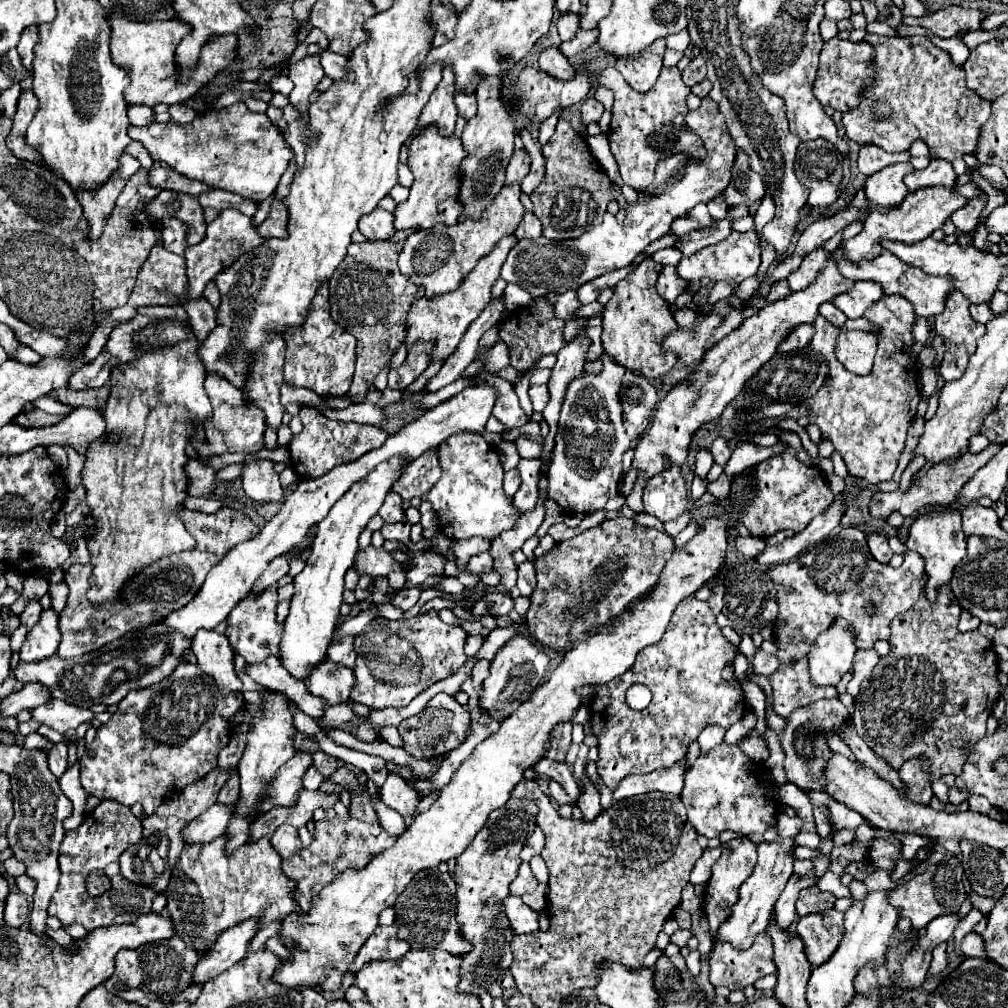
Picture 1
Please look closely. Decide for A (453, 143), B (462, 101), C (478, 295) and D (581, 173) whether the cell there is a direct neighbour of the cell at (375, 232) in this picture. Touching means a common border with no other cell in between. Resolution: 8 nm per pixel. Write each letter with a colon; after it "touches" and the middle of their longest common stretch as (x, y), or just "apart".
A: touches (393, 221)
B: apart
C: apart
D: apart

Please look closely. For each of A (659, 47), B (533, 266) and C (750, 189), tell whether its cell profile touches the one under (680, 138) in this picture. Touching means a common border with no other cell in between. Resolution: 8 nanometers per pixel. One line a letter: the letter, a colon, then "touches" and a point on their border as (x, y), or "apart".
A: touches (631, 86)
B: touches (682, 151)
C: apart

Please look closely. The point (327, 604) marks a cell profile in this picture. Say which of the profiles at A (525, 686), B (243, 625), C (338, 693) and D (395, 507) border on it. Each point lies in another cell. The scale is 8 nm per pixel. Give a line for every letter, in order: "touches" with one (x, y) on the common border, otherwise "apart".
A: apart
B: touches (280, 640)
C: touches (313, 666)
D: touches (384, 501)

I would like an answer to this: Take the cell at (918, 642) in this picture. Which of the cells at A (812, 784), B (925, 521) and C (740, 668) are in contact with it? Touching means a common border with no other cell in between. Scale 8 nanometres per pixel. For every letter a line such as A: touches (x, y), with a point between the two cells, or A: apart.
A: touches (851, 719)
B: touches (937, 598)
C: apart

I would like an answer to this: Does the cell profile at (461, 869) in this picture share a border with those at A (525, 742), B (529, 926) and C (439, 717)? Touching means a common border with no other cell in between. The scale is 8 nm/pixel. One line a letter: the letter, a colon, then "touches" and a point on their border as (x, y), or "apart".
A: touches (483, 826)
B: touches (506, 915)
C: apart

